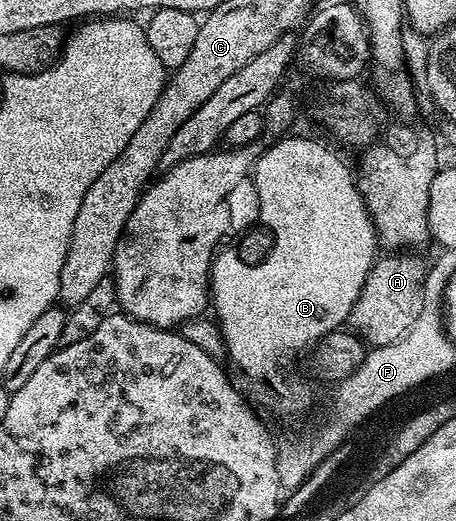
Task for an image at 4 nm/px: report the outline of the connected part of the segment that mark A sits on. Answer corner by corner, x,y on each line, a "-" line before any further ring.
406,252
385,256
373,263
348,319
349,327
371,347
388,345
405,336
422,304
425,263

